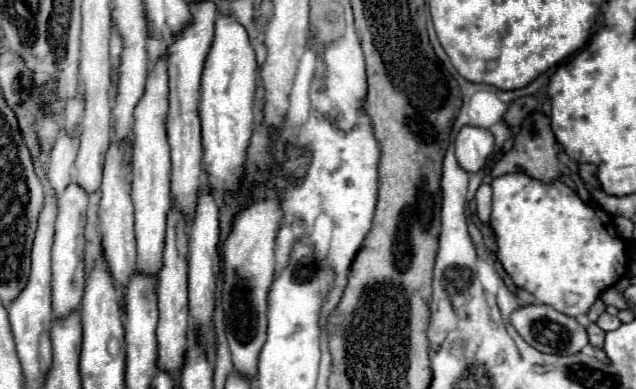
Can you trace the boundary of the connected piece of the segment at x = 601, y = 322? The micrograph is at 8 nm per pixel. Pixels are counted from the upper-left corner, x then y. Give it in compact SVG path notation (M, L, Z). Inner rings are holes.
M604 312L604 314L598 318L598 322L596 322L596 324L598 324L602 330L606 330L606 332L608 332L608 330L616 330L616 328L620 326L620 320L618 320L616 316L610 316L608 312Z

